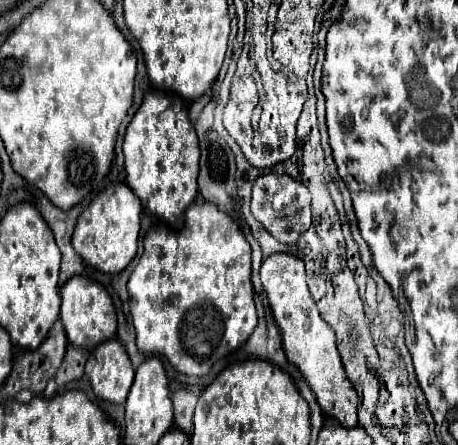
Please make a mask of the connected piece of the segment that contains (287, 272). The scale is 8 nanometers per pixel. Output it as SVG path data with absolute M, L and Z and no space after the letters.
M272 254L260 266L260 280L266 290L274 320L282 334L282 344L288 360L296 364L302 376L308 380L318 404L322 410L336 418L342 426L352 428L358 424L356 408L358 408L358 394L350 384L346 370L340 362L340 354L336 348L336 334L334 330L322 320L314 298L306 284L306 270L304 262L294 254Z

